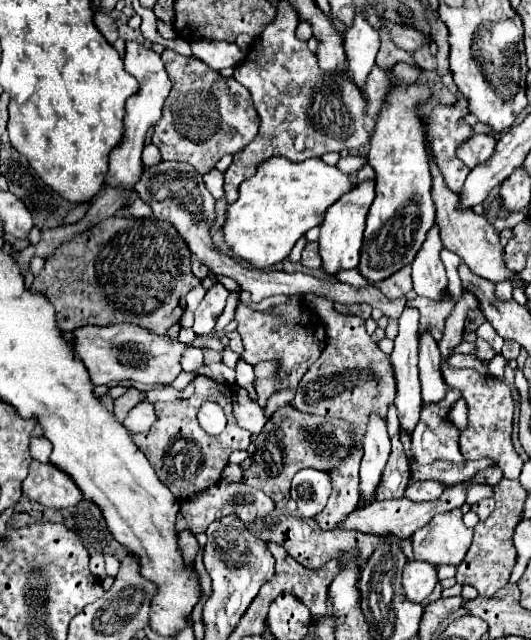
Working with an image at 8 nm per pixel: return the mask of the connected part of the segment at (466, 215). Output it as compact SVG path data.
M428 143L428 151L430 151L430 171L432 171L432 199L436 203L436 223L440 225L440 237L446 249L454 251L456 255L460 255L460 259L480 277L490 279L494 283L498 281L514 281L514 273L508 271L504 267L502 261L502 245L500 245L500 237L494 231L494 227L490 225L490 221L486 219L486 215L478 215L472 209L460 209L460 195L456 195L446 183L444 183L444 175L440 171L440 167L436 165L436 157L432 155L430 143Z

